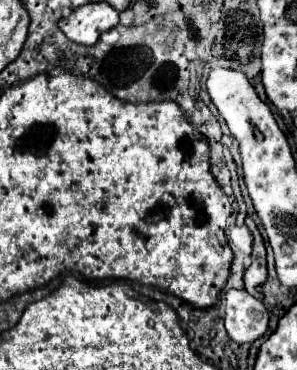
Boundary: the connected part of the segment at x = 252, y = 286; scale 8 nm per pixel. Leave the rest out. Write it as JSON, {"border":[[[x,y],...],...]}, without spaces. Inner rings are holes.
{"border":[[[246,216],[246,226],[254,236],[254,252],[252,252],[252,264],[244,274],[244,282],[246,282],[246,290],[252,296],[256,296],[258,300],[262,300],[262,284],[266,282],[266,248],[264,248],[264,240],[250,216]]]}

